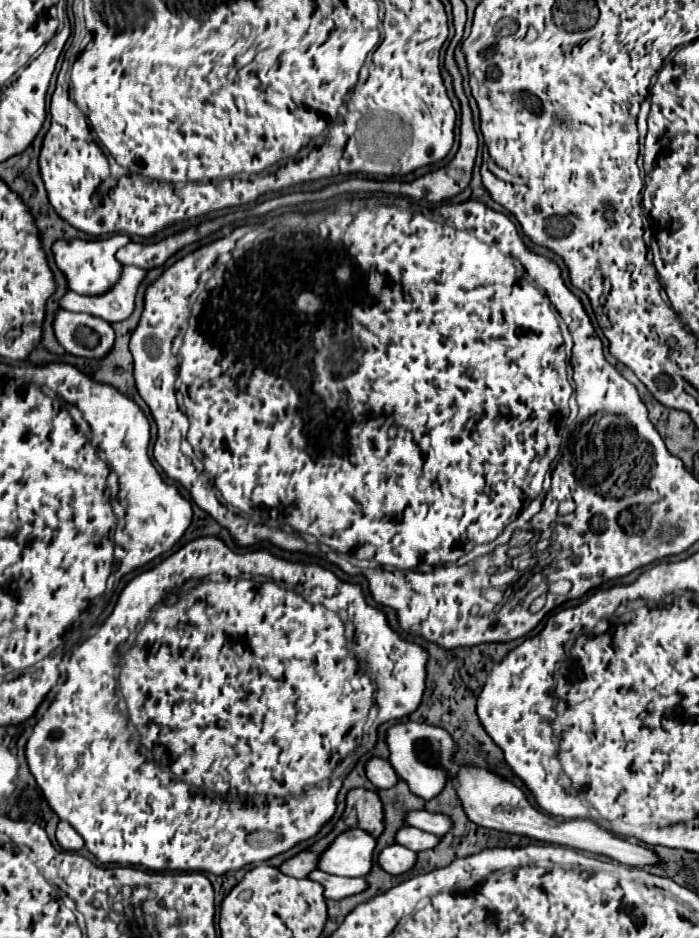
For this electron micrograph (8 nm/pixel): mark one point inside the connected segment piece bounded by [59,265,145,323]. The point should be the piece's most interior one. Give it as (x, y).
(118, 304)

